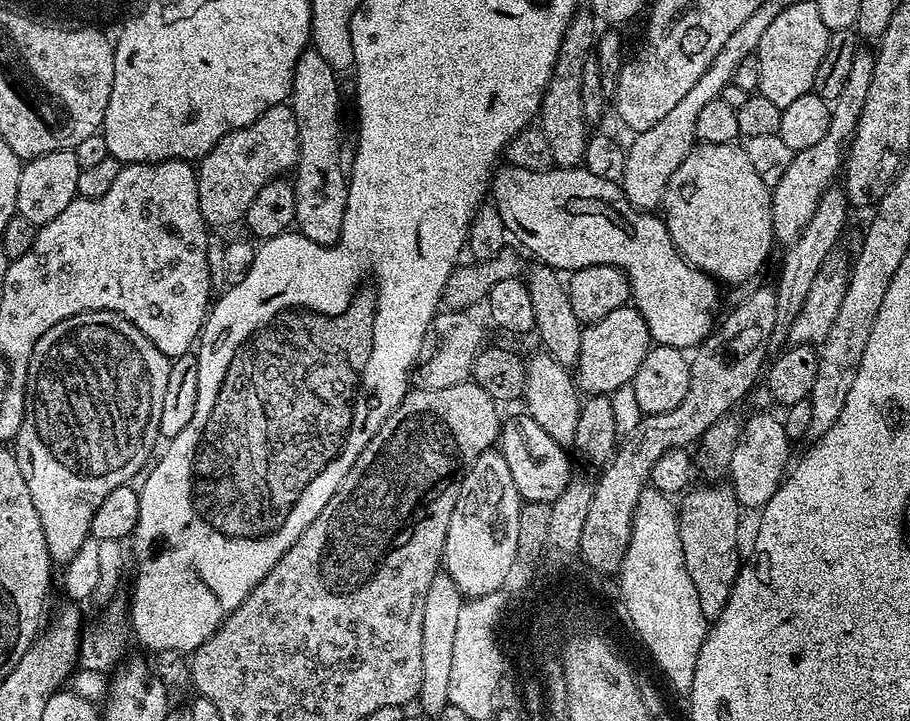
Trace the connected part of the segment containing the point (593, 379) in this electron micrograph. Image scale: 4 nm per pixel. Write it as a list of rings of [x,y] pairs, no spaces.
[[[625,306],[606,314],[598,322],[581,327],[574,379],[579,391],[593,396],[611,394],[618,386],[631,384],[654,341],[642,314],[635,306]]]

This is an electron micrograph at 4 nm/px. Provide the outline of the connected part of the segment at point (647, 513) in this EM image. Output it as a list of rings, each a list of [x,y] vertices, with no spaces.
[[[644,487],[634,510],[632,533],[623,583],[628,611],[668,675],[684,687],[691,680],[693,660],[710,624],[698,606],[694,582],[690,582],[690,574],[686,574],[680,521],[673,501],[656,488]]]

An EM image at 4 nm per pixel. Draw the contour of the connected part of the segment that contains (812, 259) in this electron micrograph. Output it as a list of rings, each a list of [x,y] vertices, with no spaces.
[[[833,186],[822,194],[818,202],[818,210],[814,210],[814,218],[806,222],[806,230],[798,238],[798,242],[787,245],[783,251],[784,261],[780,264],[780,277],[774,281],[776,289],[776,309],[774,310],[774,334],[772,344],[784,344],[788,338],[790,326],[794,326],[794,318],[798,318],[798,310],[802,310],[802,302],[806,300],[806,294],[810,294],[810,286],[814,286],[814,278],[818,278],[818,270],[826,262],[828,256],[837,251],[836,243],[848,224],[848,195],[843,187]]]

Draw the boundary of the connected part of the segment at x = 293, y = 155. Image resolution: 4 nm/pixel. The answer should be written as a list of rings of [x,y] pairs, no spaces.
[[[287,103],[275,104],[248,126],[227,132],[198,161],[198,202],[205,224],[239,225],[250,202],[254,202],[254,194],[258,194],[269,180],[291,173],[297,162],[298,122]]]

